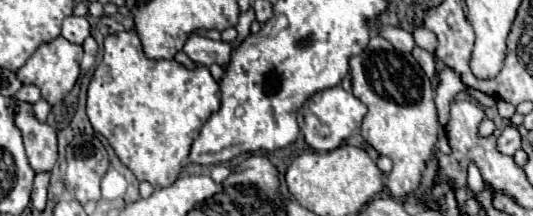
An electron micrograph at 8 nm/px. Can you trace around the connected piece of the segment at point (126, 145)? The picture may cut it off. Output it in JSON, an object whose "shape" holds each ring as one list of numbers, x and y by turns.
{"shape":[[134,30,110,34,104,40,104,56,98,64,87,89,86,113,92,128,108,138,110,146,138,180,146,180,152,186,170,186,182,166,188,160,190,146,200,134,204,122,212,112,220,108,220,88,212,78,208,66,196,64,194,70,178,64,176,60,150,60,140,46,140,38]]}

